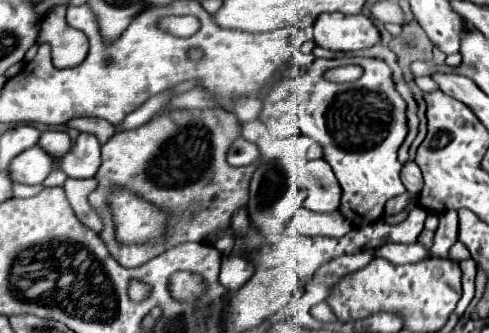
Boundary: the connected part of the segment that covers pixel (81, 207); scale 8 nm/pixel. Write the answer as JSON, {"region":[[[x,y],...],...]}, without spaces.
{"region":[[[66,179],[64,183],[64,191],[66,197],[76,213],[76,217],[92,231],[100,231],[102,229],[102,221],[98,219],[98,215],[92,211],[92,207],[88,205],[88,195],[96,189],[96,179]]]}

